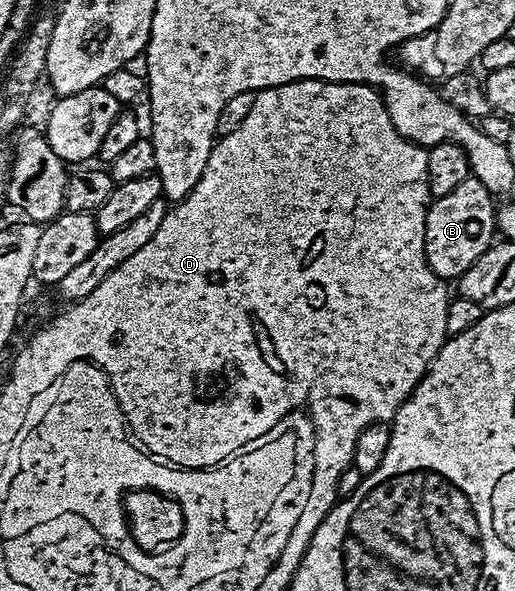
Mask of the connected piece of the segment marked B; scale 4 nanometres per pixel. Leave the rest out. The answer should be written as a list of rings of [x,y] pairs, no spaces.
[[[479,179],[460,181],[452,193],[434,199],[426,210],[424,253],[432,270],[441,279],[456,281],[496,239],[496,199]]]

